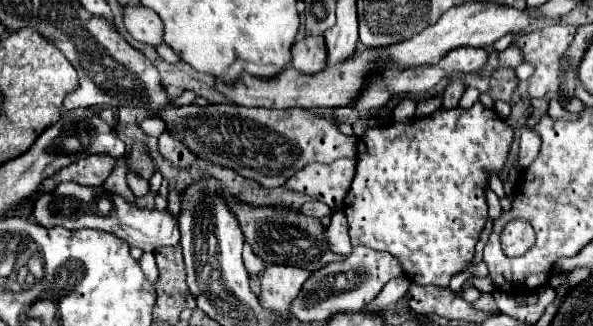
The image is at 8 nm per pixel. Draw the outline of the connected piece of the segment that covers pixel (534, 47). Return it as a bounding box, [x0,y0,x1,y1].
[515,24,575,98]

